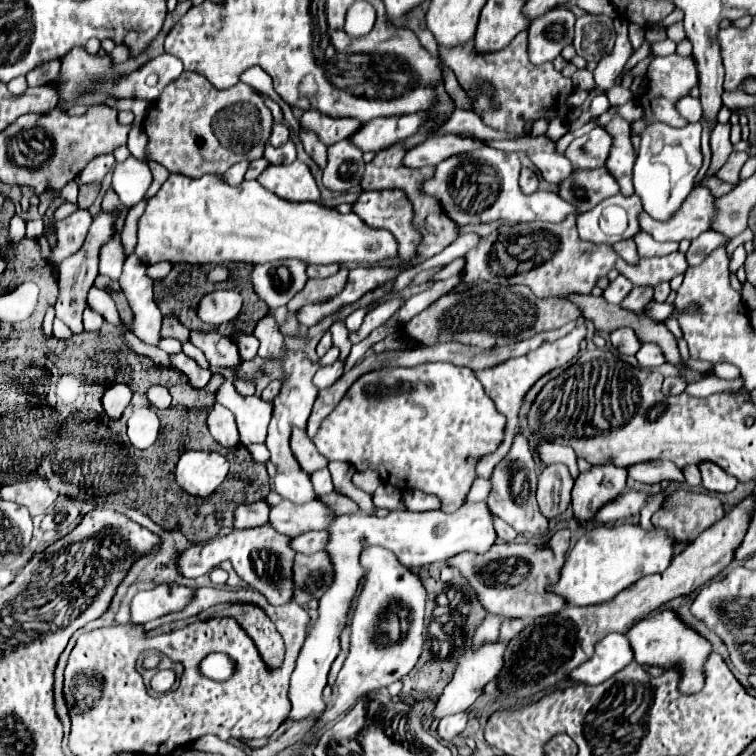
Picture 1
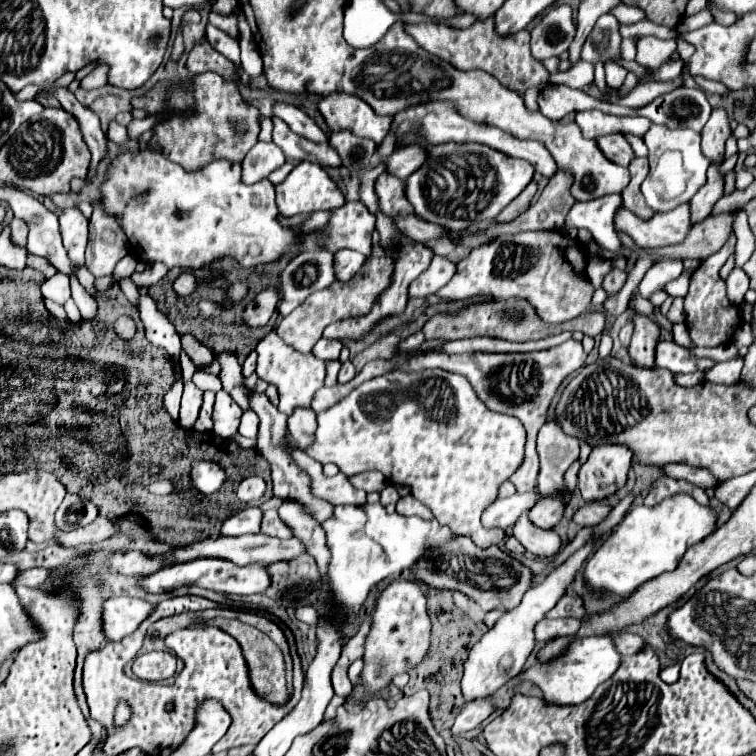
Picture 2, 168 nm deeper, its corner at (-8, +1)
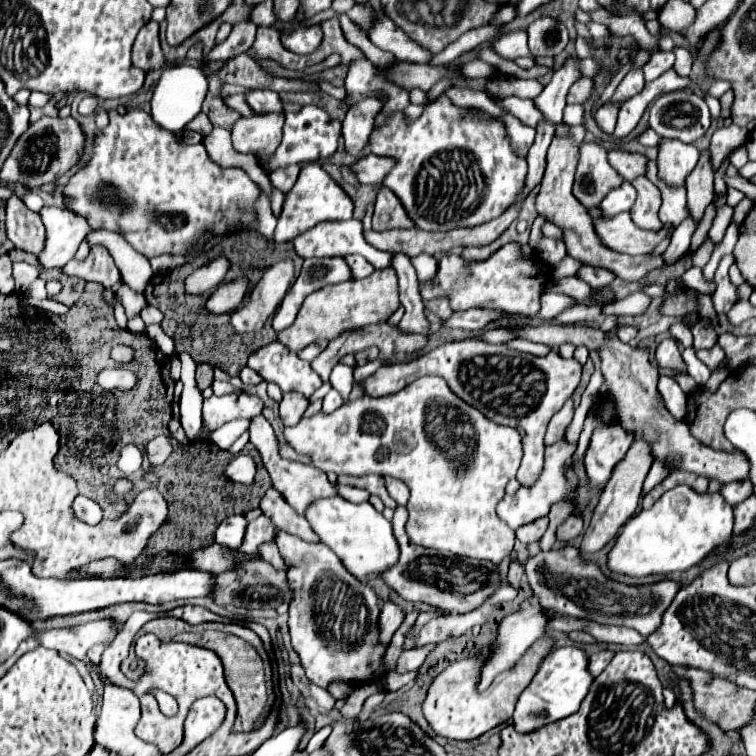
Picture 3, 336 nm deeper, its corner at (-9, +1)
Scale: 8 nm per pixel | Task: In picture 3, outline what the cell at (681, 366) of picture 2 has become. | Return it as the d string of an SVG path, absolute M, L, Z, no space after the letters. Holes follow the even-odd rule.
M664 339L658 345L656 361L660 367L672 367L672 369L680 369L682 373L686 373L686 363L682 361L682 355L678 351L678 343L674 339Z

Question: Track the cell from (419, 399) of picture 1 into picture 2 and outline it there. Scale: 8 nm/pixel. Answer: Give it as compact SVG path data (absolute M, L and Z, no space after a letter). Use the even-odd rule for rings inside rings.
M425 369L413 373L391 371L355 387L337 405L317 415L315 443L307 453L323 465L335 463L349 477L363 471L381 471L387 481L409 487L411 495L425 503L441 525L449 525L453 533L469 535L477 545L489 547L499 543L505 533L485 529L481 525L481 513L497 499L499 485L521 465L523 447L525 429L519 419L489 411L463 375Z

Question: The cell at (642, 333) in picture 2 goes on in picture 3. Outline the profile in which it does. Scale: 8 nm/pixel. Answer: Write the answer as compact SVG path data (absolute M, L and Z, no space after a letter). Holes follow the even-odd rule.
M538 325L538 327L522 327L522 329L514 327L514 331L520 337L530 339L534 343L546 343L554 351L558 351L562 343L572 343L574 347L584 345L588 351L596 351L602 361L600 371L606 377L602 391L610 395L610 403L614 403L614 411L620 425L626 431L632 431L634 435L640 435L640 431L644 431L644 435L654 445L656 459L666 459L668 455L670 457L682 455L680 469L696 473L696 475L706 475L708 479L718 479L722 483L750 479L750 461L746 459L744 453L738 453L738 451L726 453L726 451L716 451L712 447L706 447L690 435L688 425L684 421L672 419L672 415L664 407L662 395L658 393L658 367L650 365L646 349L630 349L616 335L606 335L600 329L592 329L592 327Z

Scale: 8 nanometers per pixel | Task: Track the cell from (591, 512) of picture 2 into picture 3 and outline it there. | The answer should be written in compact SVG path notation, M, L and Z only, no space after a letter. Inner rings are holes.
M570 515L570 517L556 529L556 539L558 539L558 541L570 541L570 539L574 539L576 535L582 533L582 523L584 523L582 517Z

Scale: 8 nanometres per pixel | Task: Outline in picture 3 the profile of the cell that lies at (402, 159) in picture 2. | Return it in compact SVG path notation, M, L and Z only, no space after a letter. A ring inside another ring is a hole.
M362 155L352 163L360 185L380 185L384 175L394 167L392 159L378 155Z

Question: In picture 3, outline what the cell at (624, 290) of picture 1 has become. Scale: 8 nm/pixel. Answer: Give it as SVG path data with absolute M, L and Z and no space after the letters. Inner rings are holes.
M582 265L582 267L576 271L576 275L578 275L578 279L582 279L584 283L588 283L592 289L596 289L596 287L606 287L606 285L614 279L614 275L612 275L610 271L598 269L598 267L592 267L592 265Z

